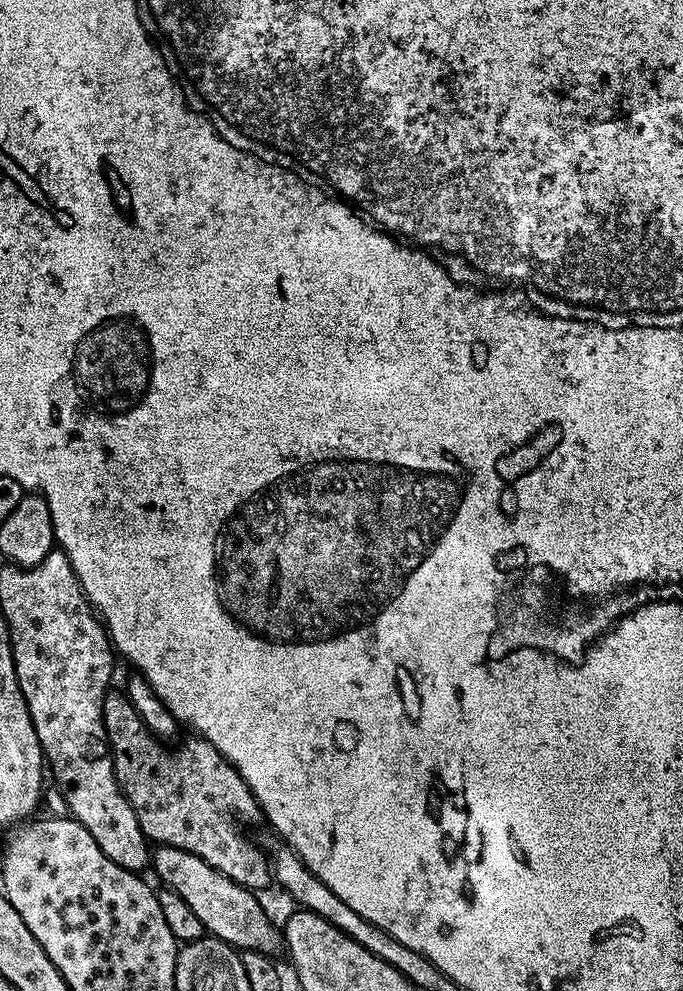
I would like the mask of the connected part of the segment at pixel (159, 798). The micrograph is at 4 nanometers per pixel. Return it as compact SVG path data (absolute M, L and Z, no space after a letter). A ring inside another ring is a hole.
M109 690L104 694L104 725L114 774L122 794L138 814L138 826L142 826L144 835L153 845L174 846L202 858L202 862L214 866L214 870L226 874L226 878L238 882L243 888L261 890L268 883L271 885L274 877L269 853L263 852L250 837L244 836L244 824L252 824L256 819L259 821L262 813L260 803L240 771L199 734L189 735L189 740L181 748L159 744L136 708L139 707L123 691Z

